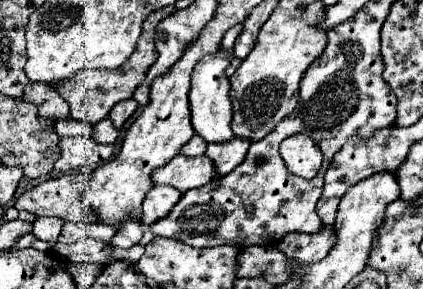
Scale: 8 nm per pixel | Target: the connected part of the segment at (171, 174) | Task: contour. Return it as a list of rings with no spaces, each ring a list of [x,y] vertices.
[[[176,155],[170,163],[152,171],[154,185],[170,185],[180,193],[202,187],[212,179],[216,179],[216,173],[212,161],[206,155],[202,157]]]

